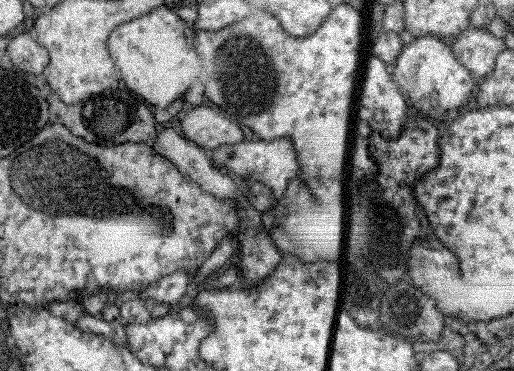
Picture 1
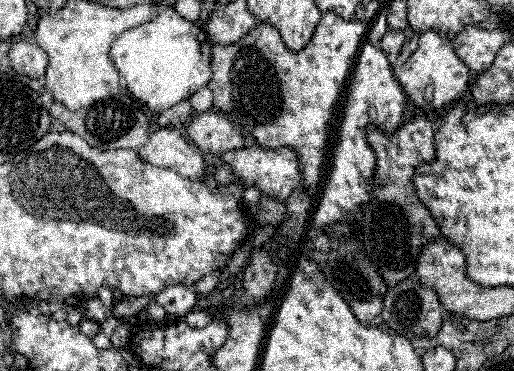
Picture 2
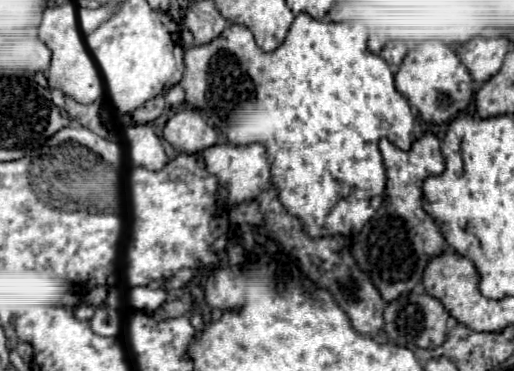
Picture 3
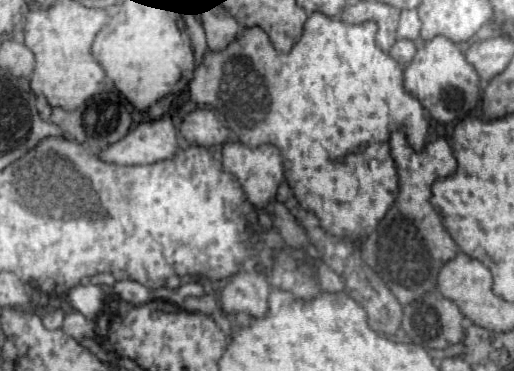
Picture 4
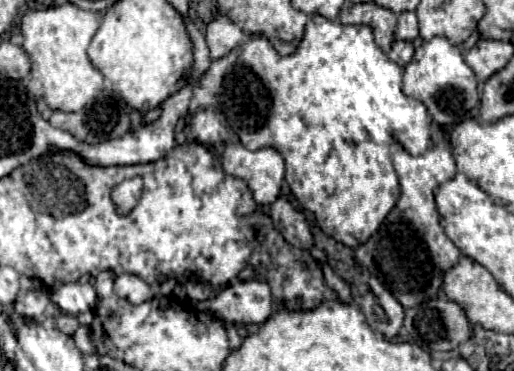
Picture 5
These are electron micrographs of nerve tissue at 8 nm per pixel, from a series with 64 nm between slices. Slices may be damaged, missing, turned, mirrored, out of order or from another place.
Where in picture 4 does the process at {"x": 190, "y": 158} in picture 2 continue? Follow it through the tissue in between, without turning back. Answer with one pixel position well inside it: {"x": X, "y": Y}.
{"x": 152, "y": 142}

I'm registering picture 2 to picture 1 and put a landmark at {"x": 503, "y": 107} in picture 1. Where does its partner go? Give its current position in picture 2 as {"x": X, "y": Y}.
{"x": 499, "y": 100}

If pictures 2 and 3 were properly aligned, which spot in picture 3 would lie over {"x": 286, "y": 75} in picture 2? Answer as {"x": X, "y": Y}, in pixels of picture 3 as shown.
{"x": 257, "y": 71}

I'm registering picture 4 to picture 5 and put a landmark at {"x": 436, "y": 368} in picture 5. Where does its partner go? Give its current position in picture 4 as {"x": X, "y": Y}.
{"x": 436, "y": 368}

